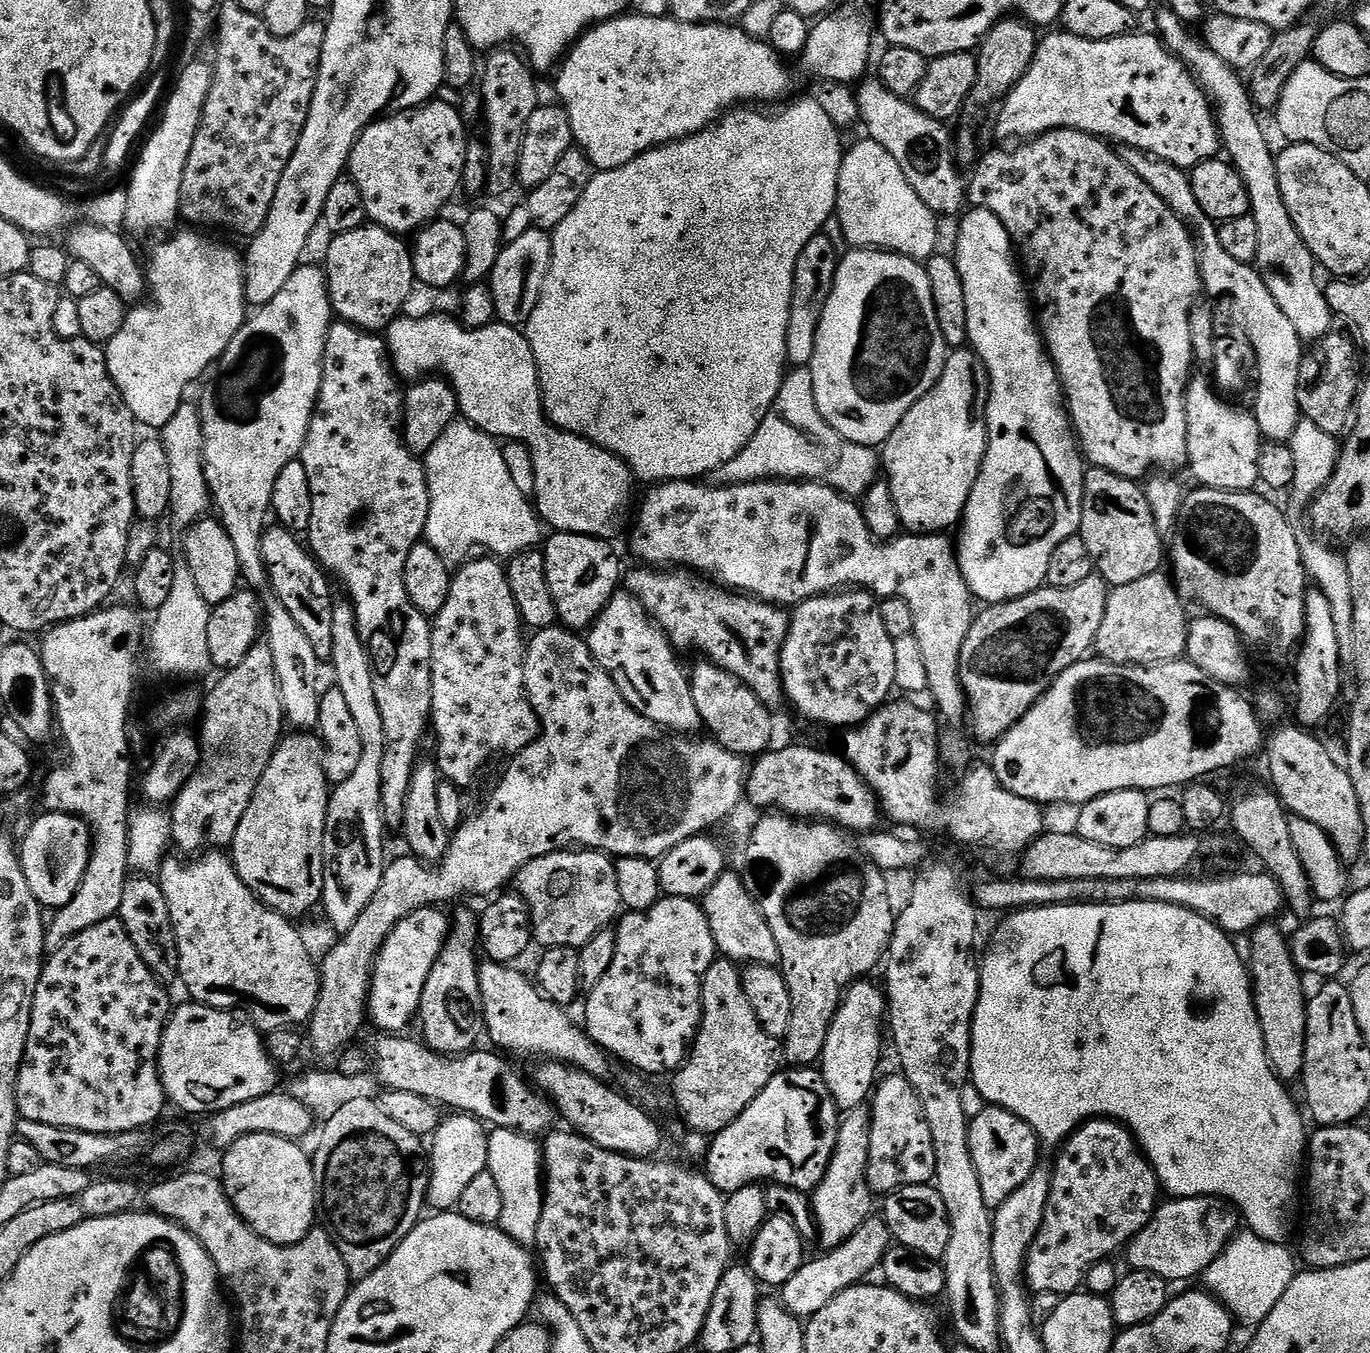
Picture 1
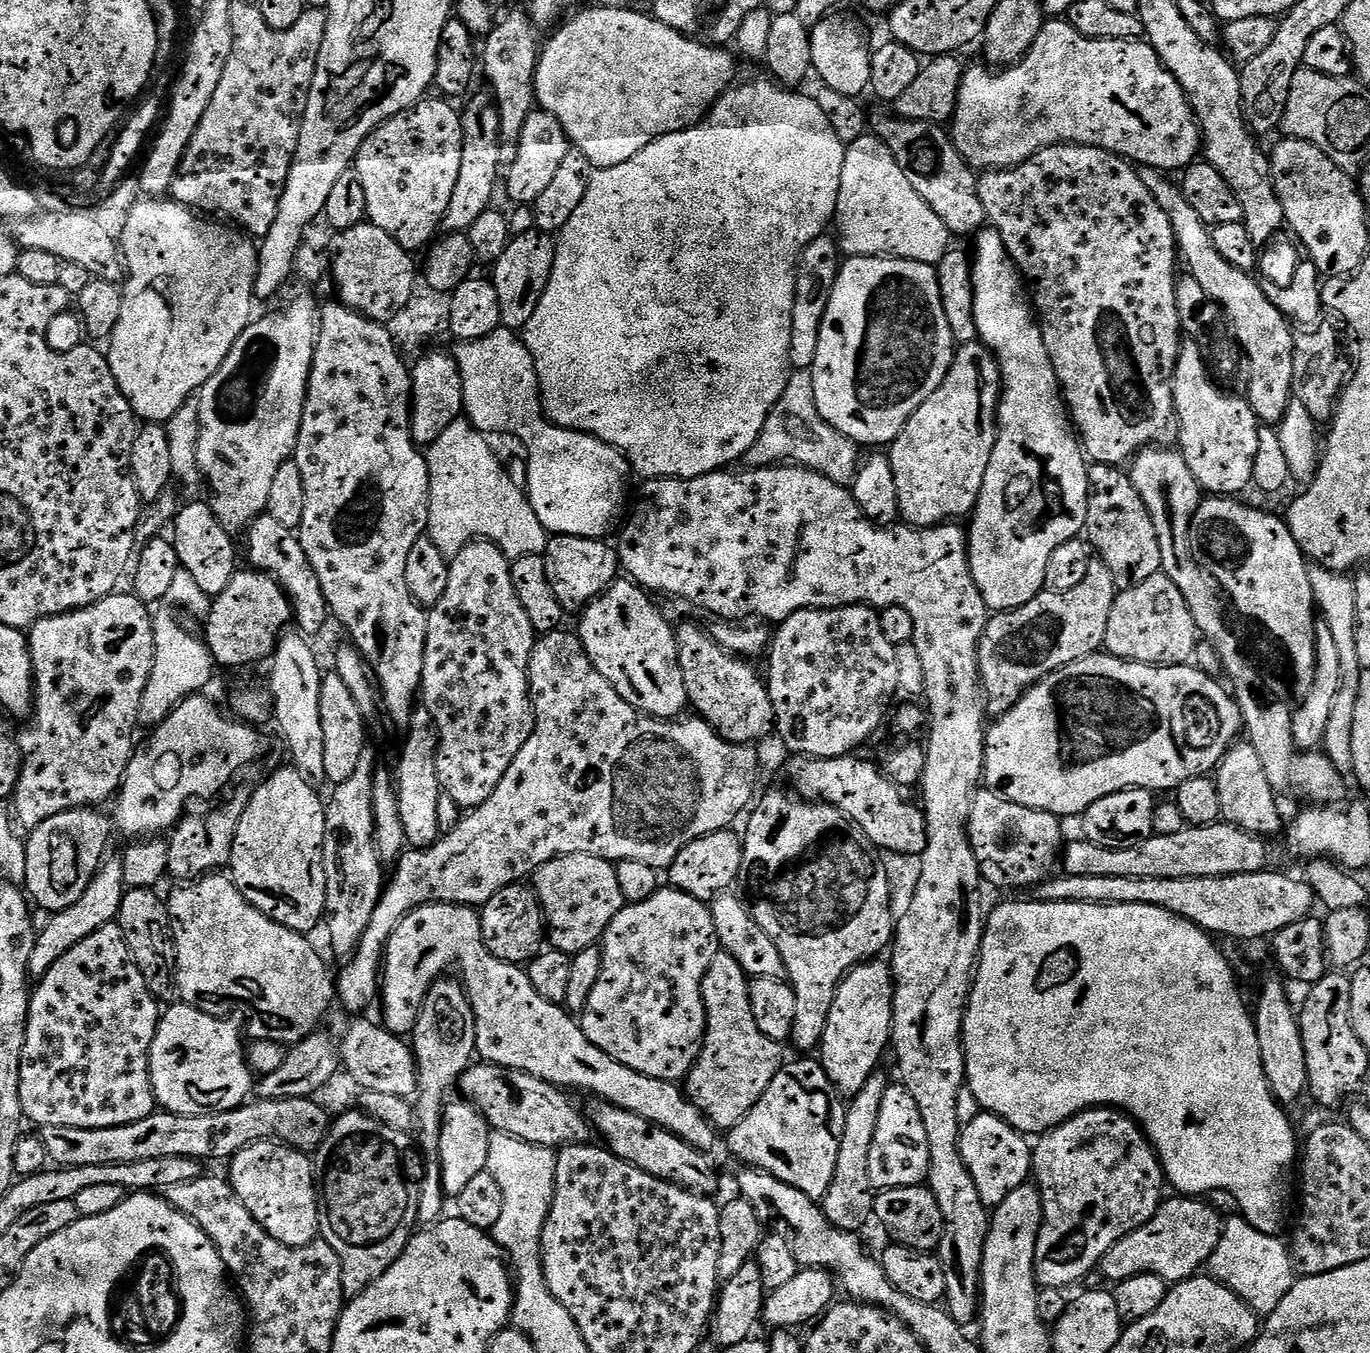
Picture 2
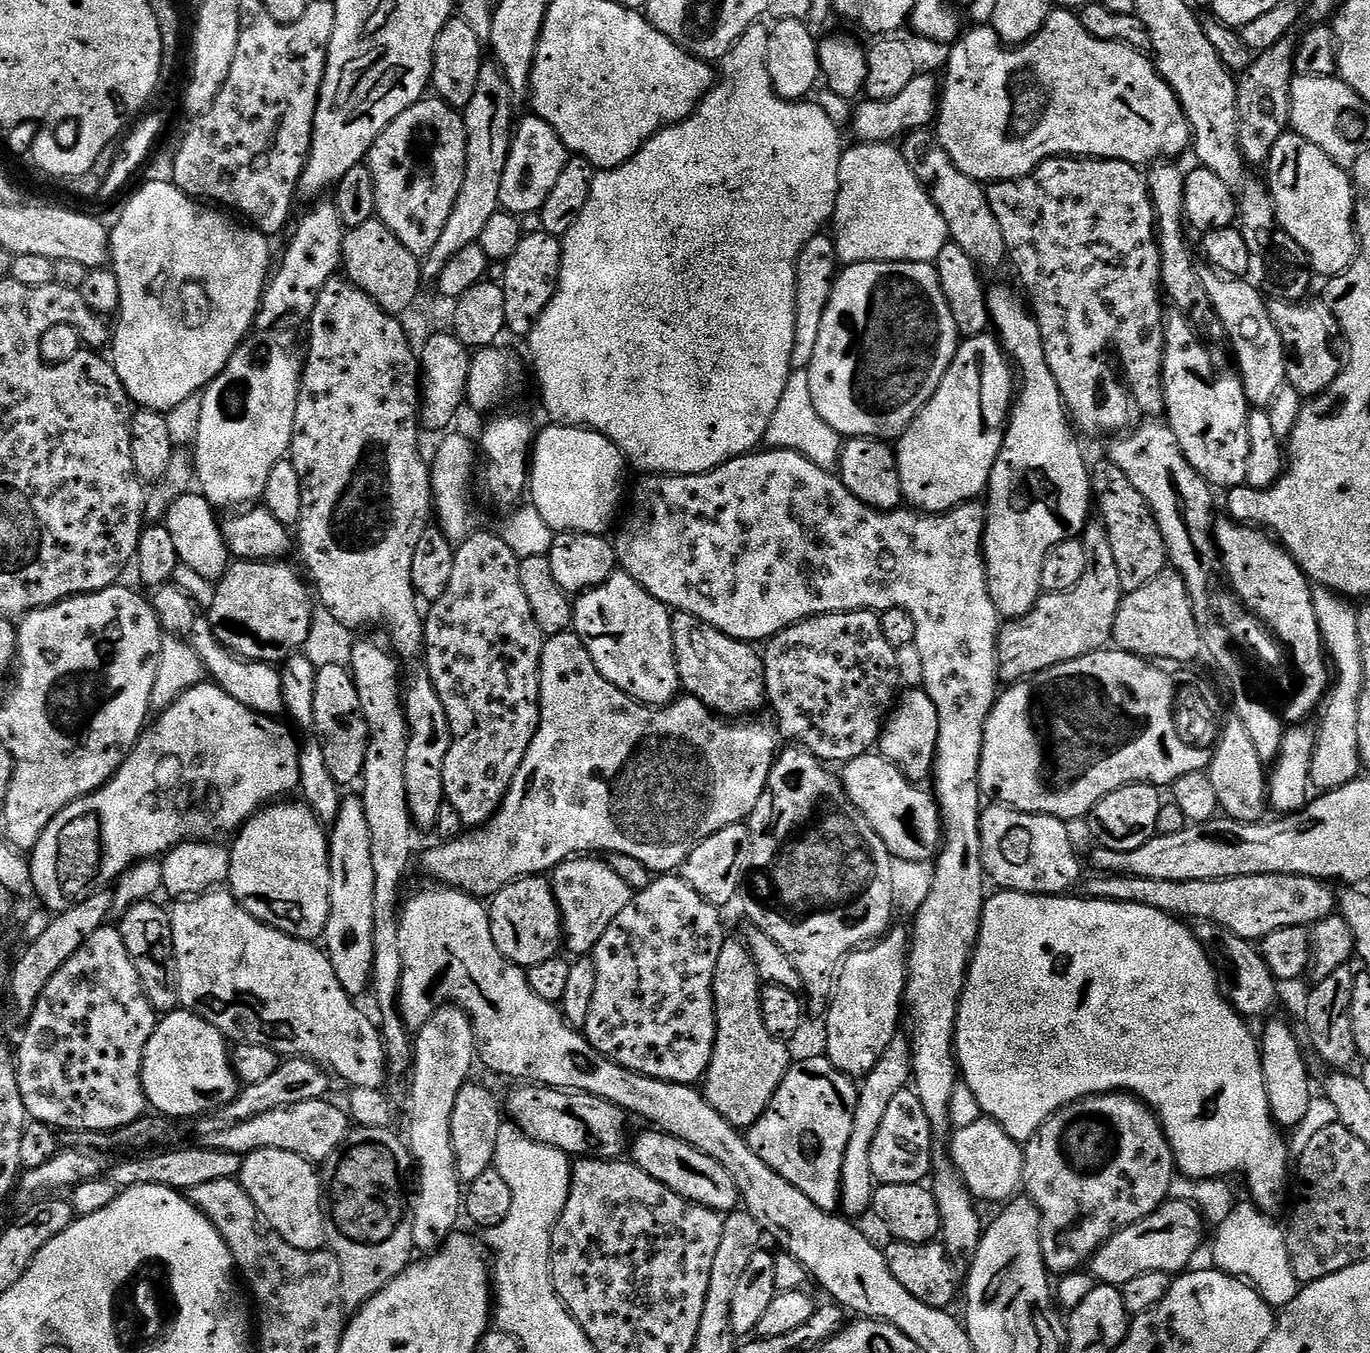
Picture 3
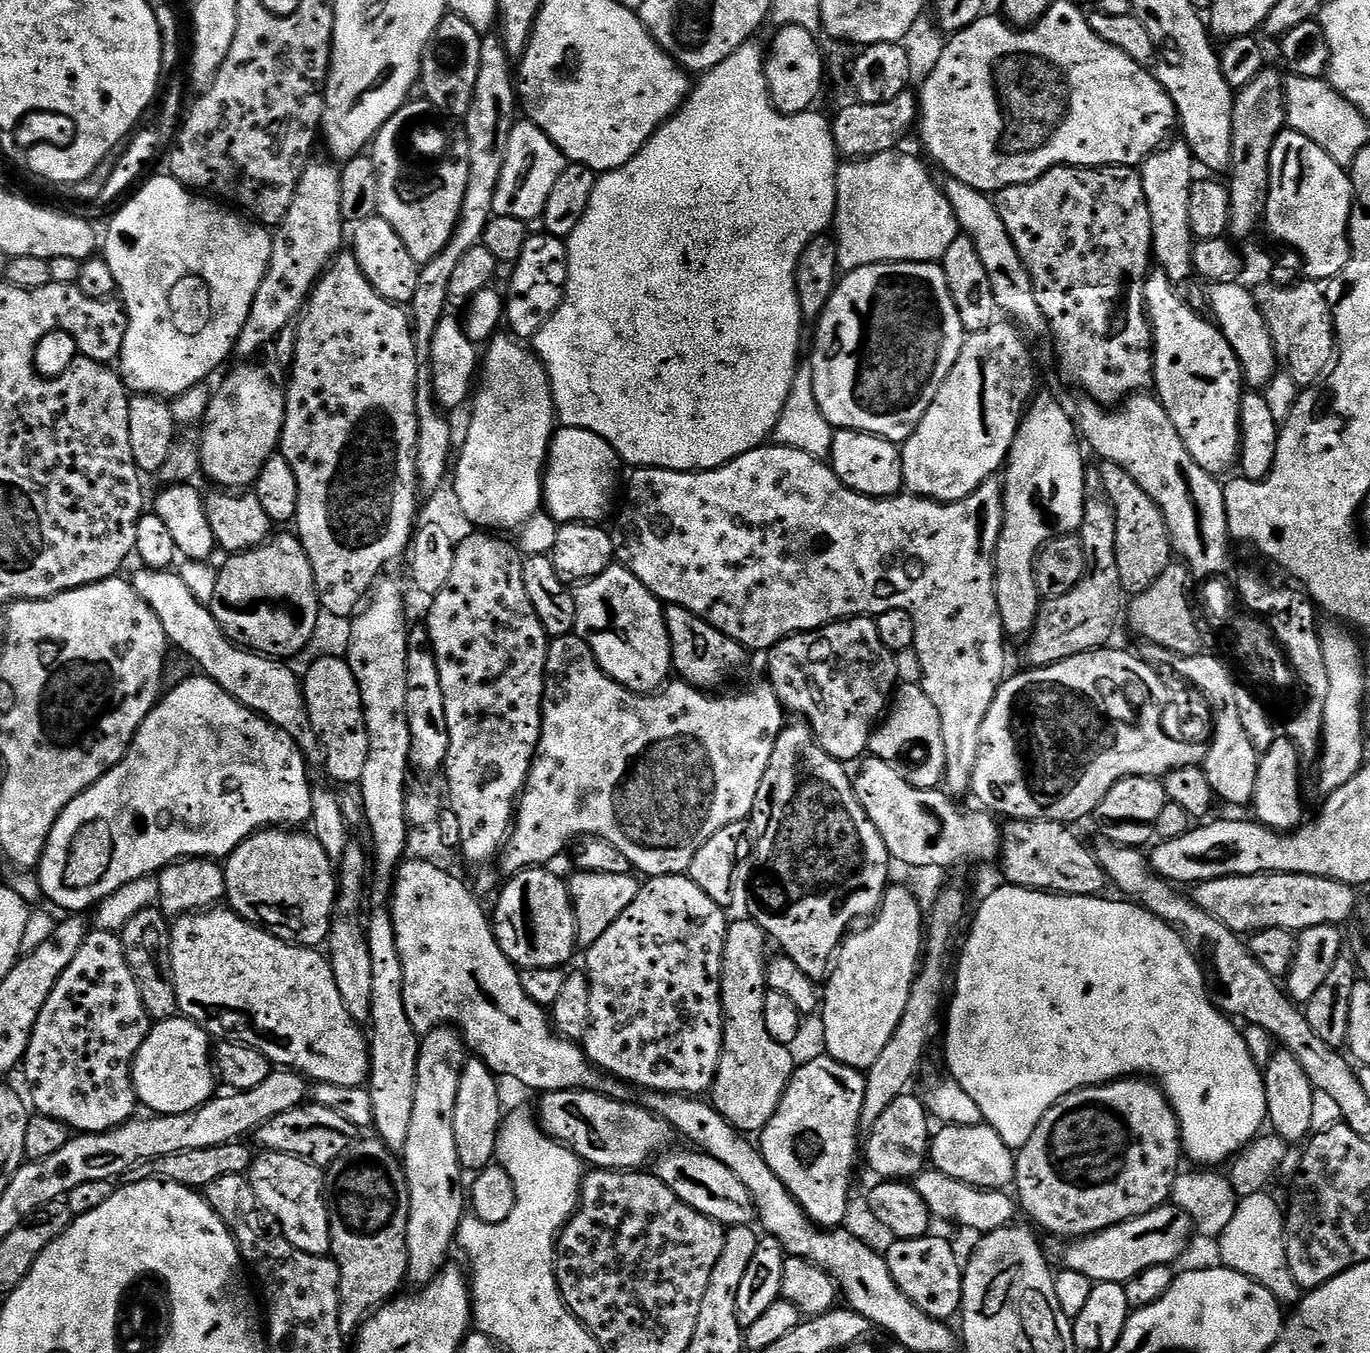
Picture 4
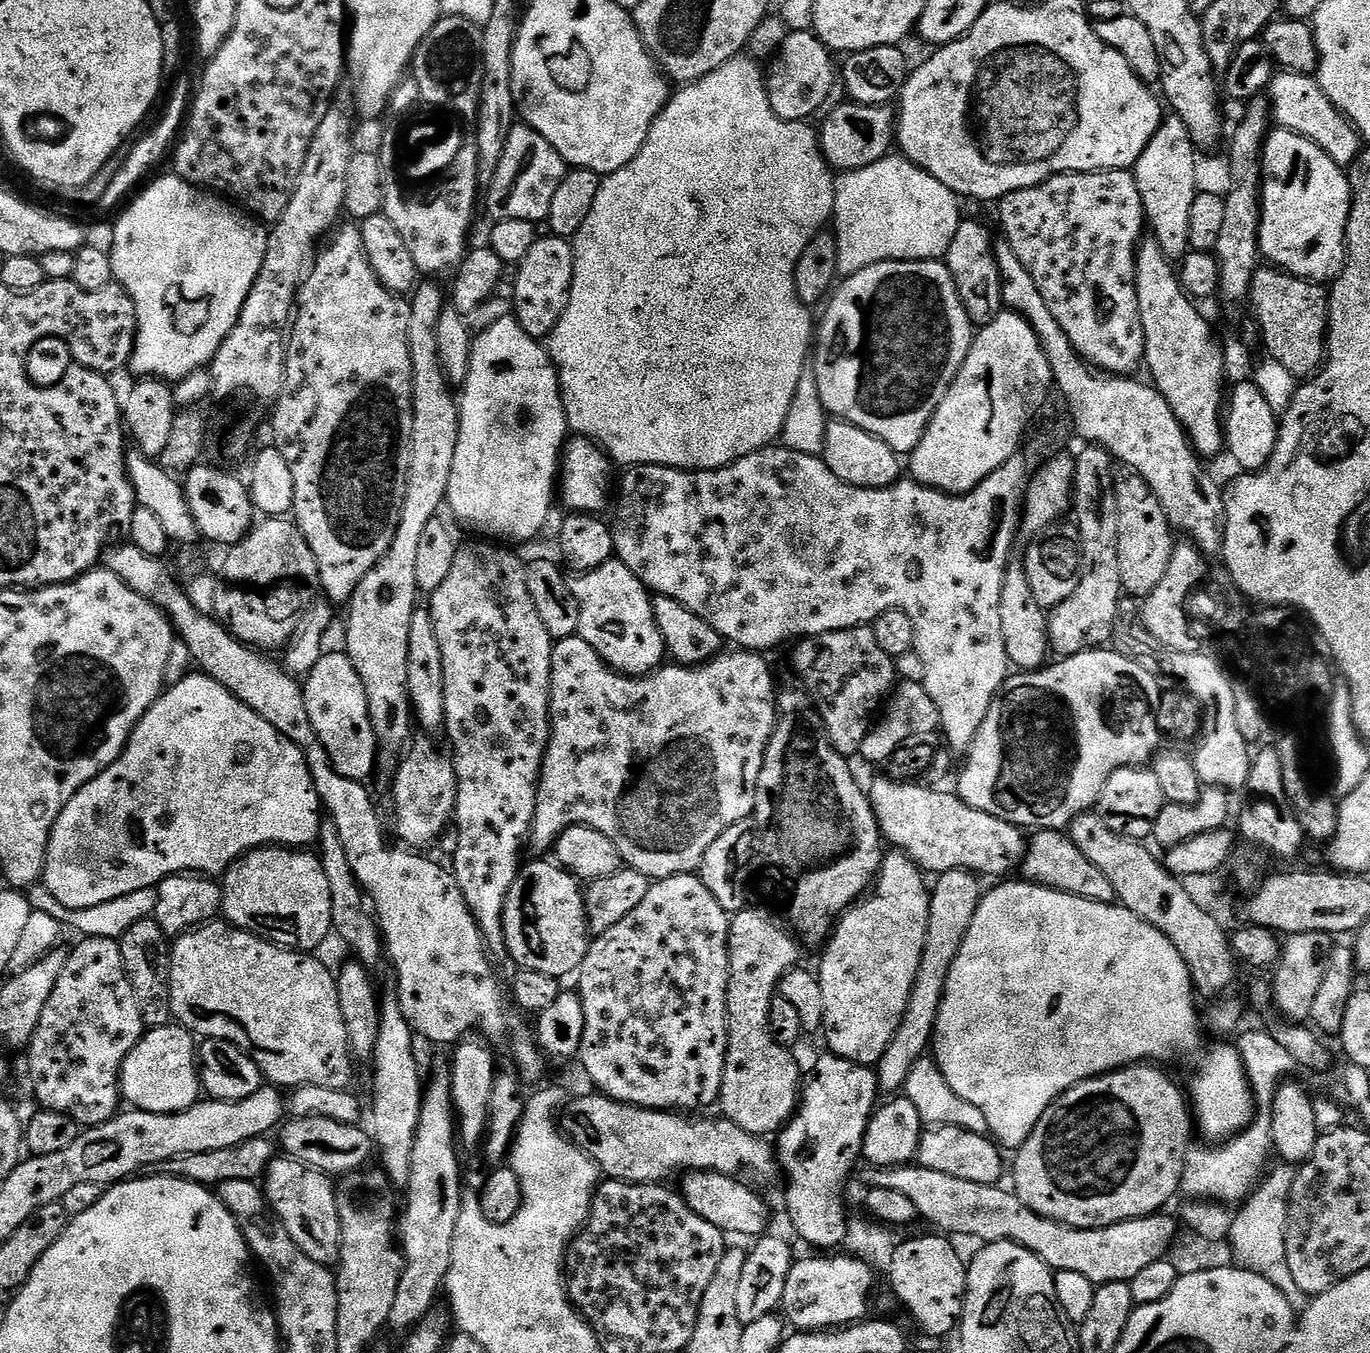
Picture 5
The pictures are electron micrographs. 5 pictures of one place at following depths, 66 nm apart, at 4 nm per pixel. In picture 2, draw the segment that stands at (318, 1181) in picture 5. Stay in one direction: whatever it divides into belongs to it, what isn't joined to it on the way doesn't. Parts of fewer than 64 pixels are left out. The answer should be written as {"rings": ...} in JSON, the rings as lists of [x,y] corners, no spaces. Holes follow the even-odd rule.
{"rings":[[[265,1142],[251,1144],[243,1148],[238,1155],[232,1157],[227,1165],[227,1179],[232,1182],[234,1194],[238,1194],[240,1204],[250,1210],[253,1225],[260,1228],[269,1240],[277,1240],[291,1248],[301,1248],[311,1244],[321,1235],[320,1219],[322,1217],[322,1201],[318,1195],[318,1175],[311,1159],[299,1148],[289,1148],[287,1144]]]}

